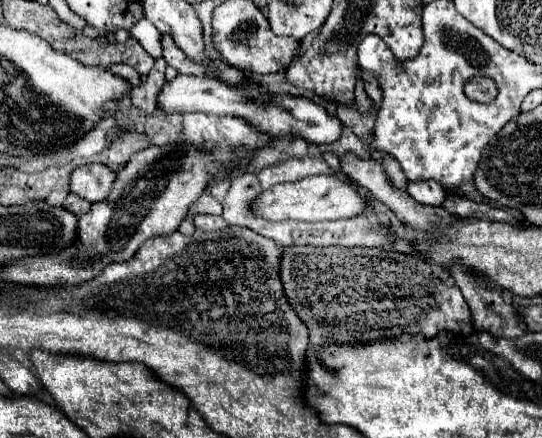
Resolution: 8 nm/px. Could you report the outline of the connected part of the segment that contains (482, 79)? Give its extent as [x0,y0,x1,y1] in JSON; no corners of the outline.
[465,76,497,102]

